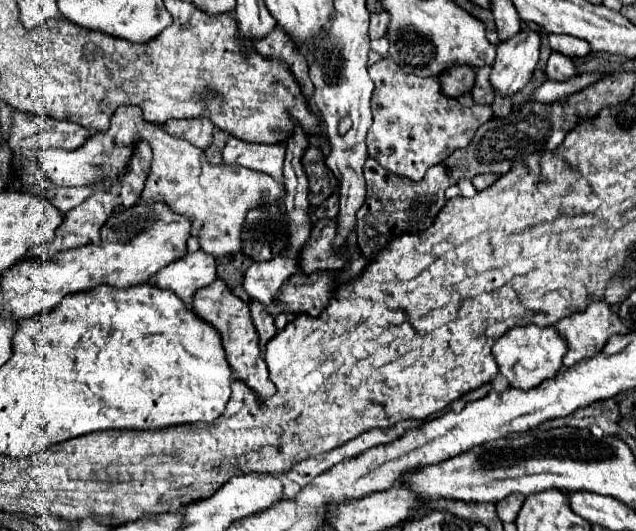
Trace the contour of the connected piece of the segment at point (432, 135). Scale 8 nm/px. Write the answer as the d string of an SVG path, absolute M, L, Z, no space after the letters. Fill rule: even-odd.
M381 58L369 66L369 76L375 82L375 90L371 98L373 126L367 134L367 150L373 160L393 174L423 180L427 168L445 162L455 150L465 148L477 128L491 118L491 106L461 106L459 100L443 96L439 78L407 74L391 58Z

